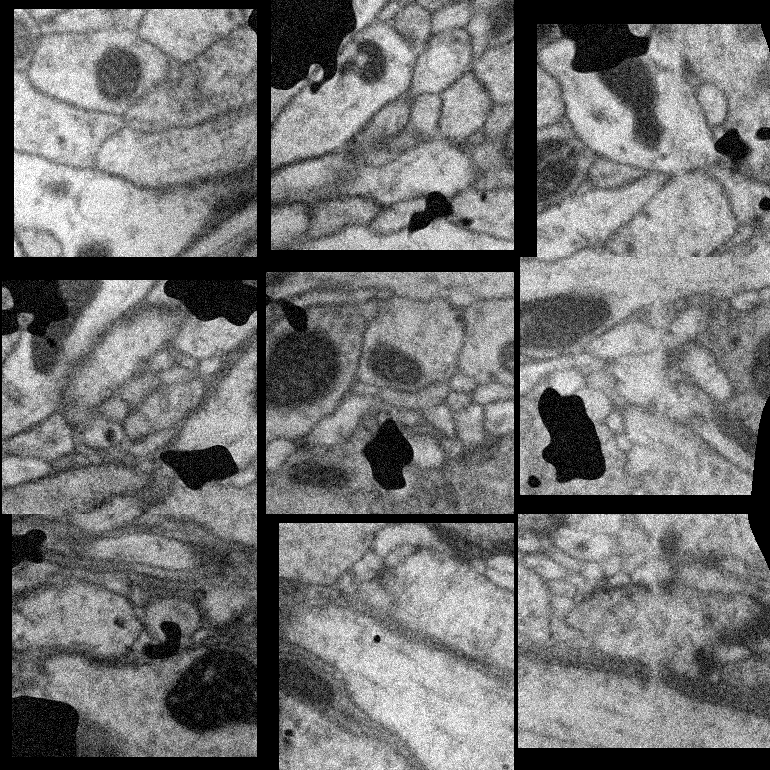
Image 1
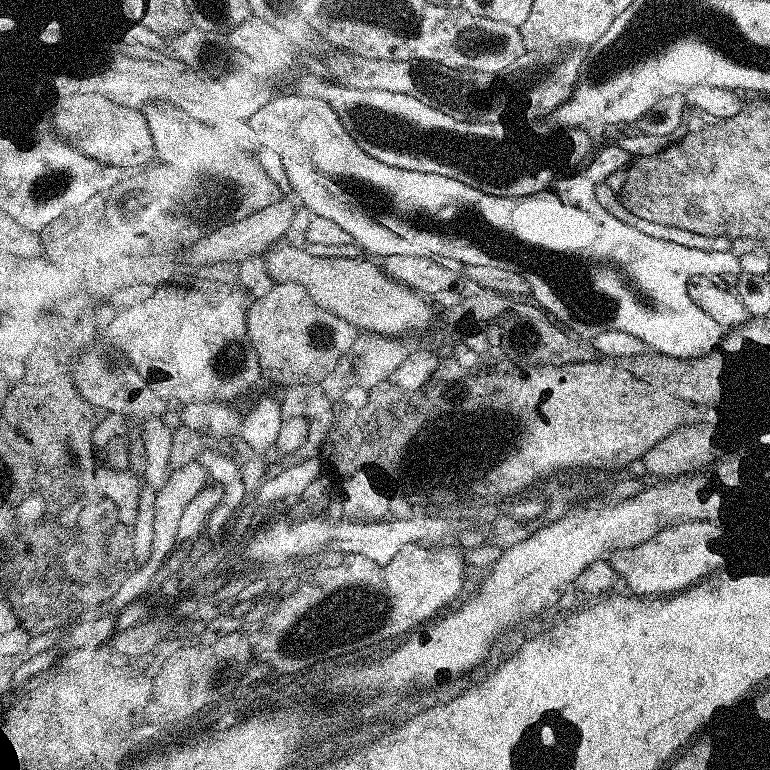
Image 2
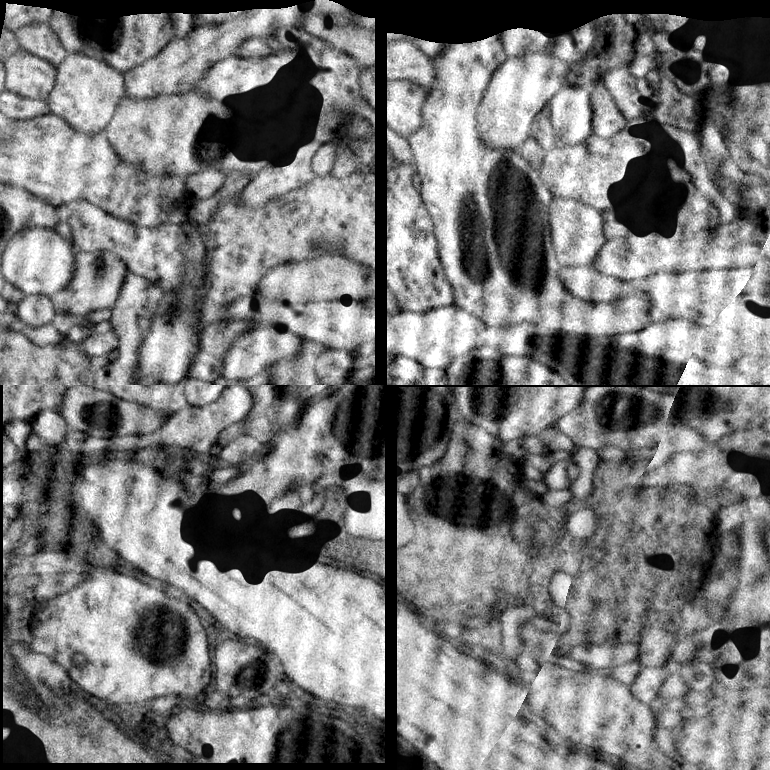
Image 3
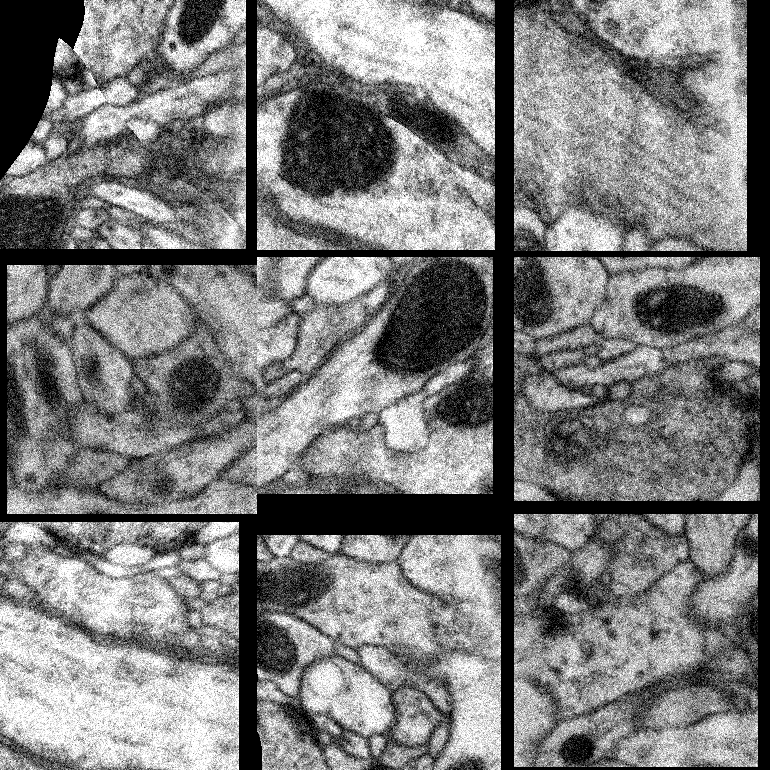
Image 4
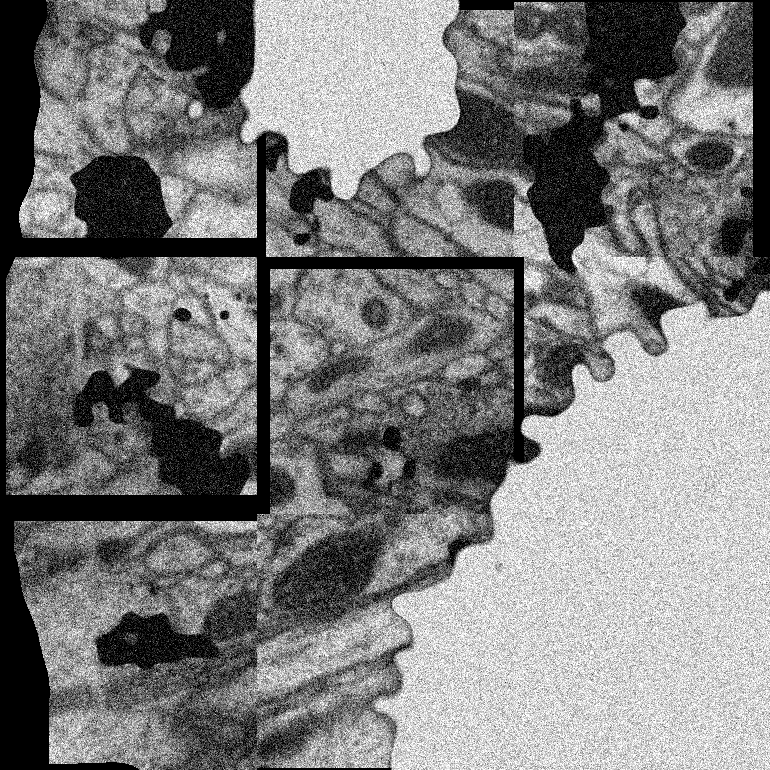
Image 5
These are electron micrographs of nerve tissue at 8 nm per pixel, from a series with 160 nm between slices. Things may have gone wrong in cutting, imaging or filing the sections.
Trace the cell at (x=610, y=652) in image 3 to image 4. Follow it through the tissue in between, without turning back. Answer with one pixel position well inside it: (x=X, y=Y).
(x=129, y=555)

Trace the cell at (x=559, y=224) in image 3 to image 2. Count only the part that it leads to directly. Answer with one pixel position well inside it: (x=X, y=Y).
(x=182, y=140)

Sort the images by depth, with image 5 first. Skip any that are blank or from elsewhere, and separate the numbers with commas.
5, 2, 1, 4, 3

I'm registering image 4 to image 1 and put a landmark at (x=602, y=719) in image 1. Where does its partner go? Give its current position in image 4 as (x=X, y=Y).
(x=219, y=715)

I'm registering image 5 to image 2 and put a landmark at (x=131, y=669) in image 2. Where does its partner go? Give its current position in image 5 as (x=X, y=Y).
(x=132, y=590)

